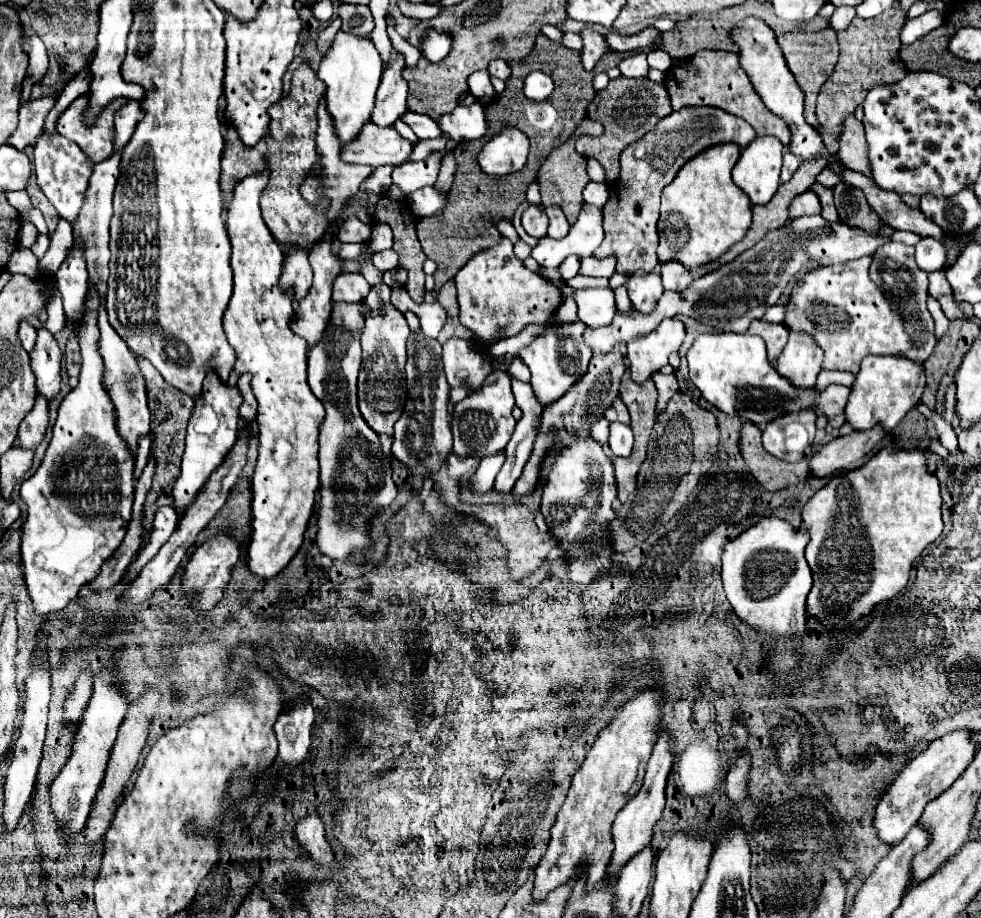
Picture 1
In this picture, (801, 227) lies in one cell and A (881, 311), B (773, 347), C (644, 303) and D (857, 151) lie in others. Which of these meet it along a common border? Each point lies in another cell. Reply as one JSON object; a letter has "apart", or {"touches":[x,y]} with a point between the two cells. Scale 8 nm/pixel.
{"A":{"touches":[844,262]},"B":{"touches":[750,323]},"C":{"touches":[636,310]},"D":"apart"}

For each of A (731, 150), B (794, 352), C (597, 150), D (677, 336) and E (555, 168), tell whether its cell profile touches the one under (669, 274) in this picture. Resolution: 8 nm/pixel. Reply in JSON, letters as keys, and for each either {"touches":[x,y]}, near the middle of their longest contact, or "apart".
{"A":{"touches":[678,261]},"B":"apart","C":"apart","D":"apart","E":"apart"}

